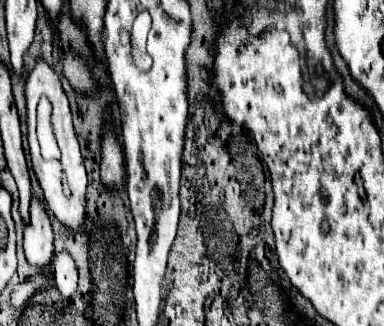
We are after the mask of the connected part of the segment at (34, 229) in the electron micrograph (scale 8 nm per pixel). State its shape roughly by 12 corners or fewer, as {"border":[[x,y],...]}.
{"border":[[32,195],[24,225],[30,265],[50,267],[54,237],[46,205]]}

